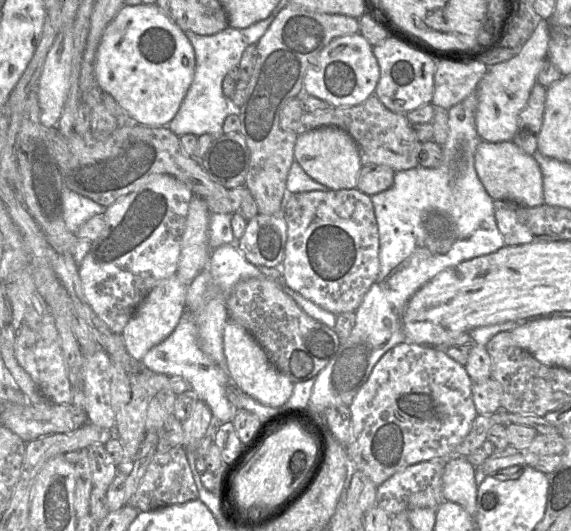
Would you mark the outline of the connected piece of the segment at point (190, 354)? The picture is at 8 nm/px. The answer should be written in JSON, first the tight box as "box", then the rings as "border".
{"box":[141,310,238,422],"border":[[[187,310],[174,331],[161,343],[151,348],[141,364],[152,372],[180,376],[187,380],[194,397],[210,408],[214,419],[218,422],[231,422],[236,415],[238,410],[226,397],[229,376],[225,369],[217,365],[201,350],[194,318]]]}

